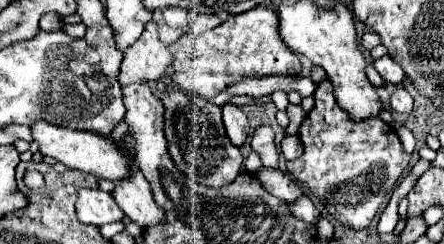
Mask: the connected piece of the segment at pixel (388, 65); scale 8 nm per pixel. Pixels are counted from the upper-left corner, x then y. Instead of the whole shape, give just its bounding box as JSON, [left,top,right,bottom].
[373,55,405,85]

